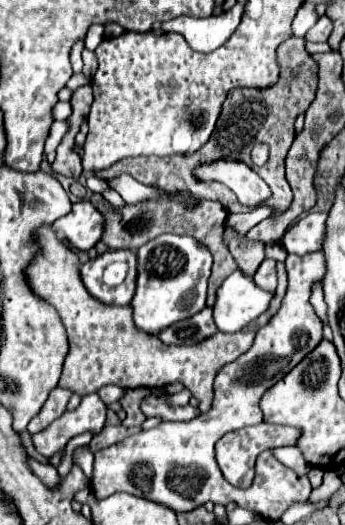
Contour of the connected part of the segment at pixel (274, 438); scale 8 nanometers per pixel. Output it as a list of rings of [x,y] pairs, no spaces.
[[[260,423],[254,427],[244,427],[232,433],[226,433],[218,443],[216,443],[216,461],[226,477],[236,487],[250,487],[254,479],[254,461],[256,457],[266,451],[266,449],[276,449],[276,447],[288,447],[296,445],[298,437],[302,435],[300,429],[294,427],[282,427],[282,425],[270,425],[270,423]]]

